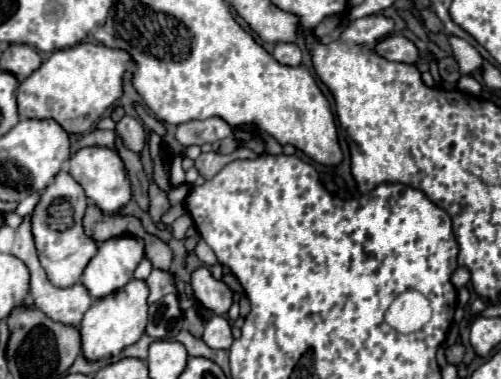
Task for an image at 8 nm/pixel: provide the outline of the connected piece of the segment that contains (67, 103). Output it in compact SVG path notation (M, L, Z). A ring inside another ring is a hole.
M79 43L75 47L55 51L47 61L43 61L43 65L39 67L39 71L35 71L35 75L27 77L19 85L19 93L17 93L19 117L21 119L55 119L65 131L75 133L75 135L85 135L103 117L105 109L113 107L121 99L121 95L123 95L123 75L131 67L133 67L133 59L127 51L109 49L105 45Z

